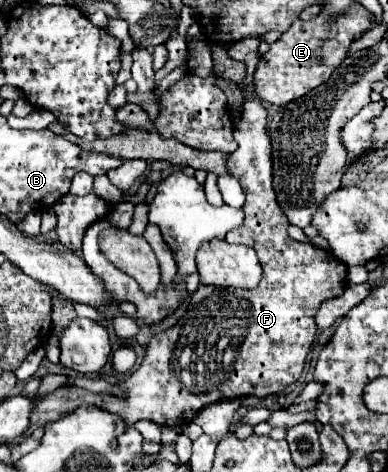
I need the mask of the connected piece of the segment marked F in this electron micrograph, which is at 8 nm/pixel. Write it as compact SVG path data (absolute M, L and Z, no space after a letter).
M254 83L244 85L244 89L246 89L246 97L242 107L242 119L234 129L234 139L238 141L238 149L228 157L226 167L240 181L246 193L246 203L242 207L246 217L242 227L226 235L226 241L242 243L256 251L258 261L262 265L262 279L258 287L234 289L234 287L200 285L198 291L190 295L186 313L178 319L178 323L172 329L156 333L150 339L142 365L138 367L138 371L132 373L130 379L122 383L122 389L128 393L128 399L116 399L106 393L90 393L78 387L60 387L46 397L38 397L36 409L30 417L34 425L46 425L50 421L60 419L64 413L84 403L90 403L120 415L126 421L126 425L134 425L140 419L148 419L162 427L164 425L182 427L190 423L198 415L198 411L202 411L206 405L212 405L224 399L240 399L246 395L256 395L256 397L276 395L286 387L290 387L292 383L296 383L298 377L302 375L310 345L318 331L314 323L314 315L326 299L334 299L344 293L348 267L342 265L342 261L338 261L330 251L318 249L308 243L298 243L288 237L288 219L284 217L276 201L276 193L272 189L272 145L266 135L268 111L264 109L262 99L256 95Z

